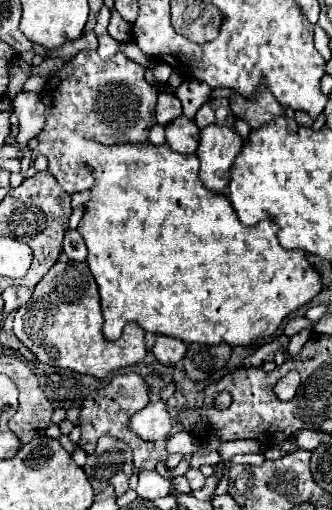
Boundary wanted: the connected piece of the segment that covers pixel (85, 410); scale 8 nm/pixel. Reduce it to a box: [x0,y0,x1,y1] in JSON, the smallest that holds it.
[78,374,154,468]

